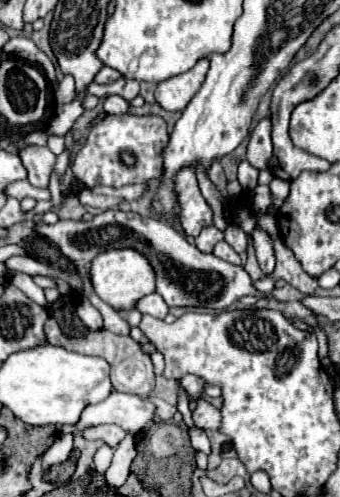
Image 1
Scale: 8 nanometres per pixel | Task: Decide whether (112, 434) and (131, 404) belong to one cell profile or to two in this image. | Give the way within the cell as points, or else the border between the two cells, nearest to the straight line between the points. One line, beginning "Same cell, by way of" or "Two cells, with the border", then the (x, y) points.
Two cells, with the border (78, 429), (110, 423), (122, 427), (126, 431), (126, 435)

